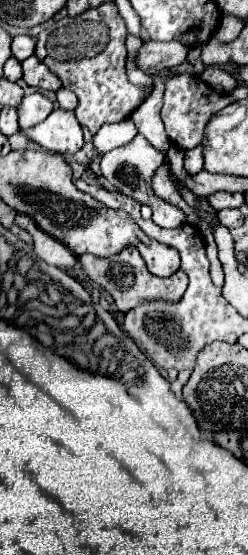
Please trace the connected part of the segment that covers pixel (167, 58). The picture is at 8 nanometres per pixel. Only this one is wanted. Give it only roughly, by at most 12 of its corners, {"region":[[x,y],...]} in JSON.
{"region":[[146,40],[138,66],[152,74],[186,60],[182,42]]}

